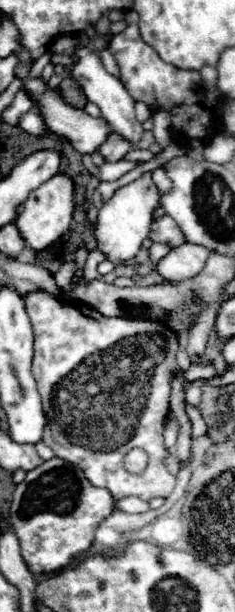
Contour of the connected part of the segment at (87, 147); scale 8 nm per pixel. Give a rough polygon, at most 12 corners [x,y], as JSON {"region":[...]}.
{"region":[[20,51],[16,75],[38,103],[48,129],[80,155],[108,139],[102,117],[62,101],[40,77],[28,79],[30,59]]}

